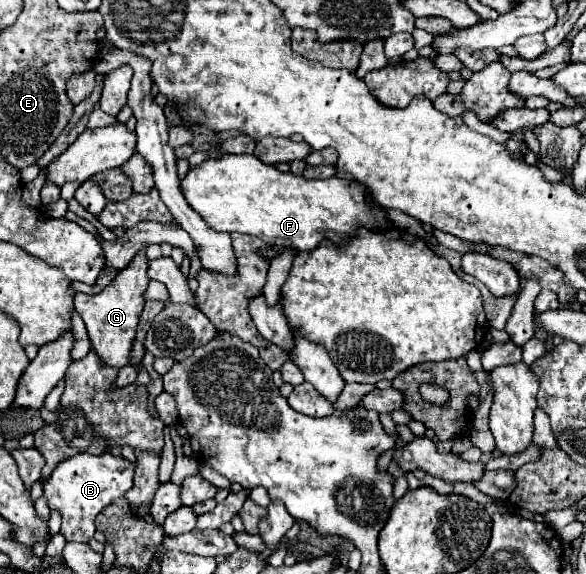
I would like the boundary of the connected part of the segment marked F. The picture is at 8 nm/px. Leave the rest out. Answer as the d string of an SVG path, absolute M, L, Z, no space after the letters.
M223 155L191 167L181 179L187 203L215 231L247 233L275 247L295 247L299 251L315 249L323 239L339 243L359 225L375 229L385 225L383 211L367 205L367 189L345 179L305 179L293 173L281 173L253 155Z

